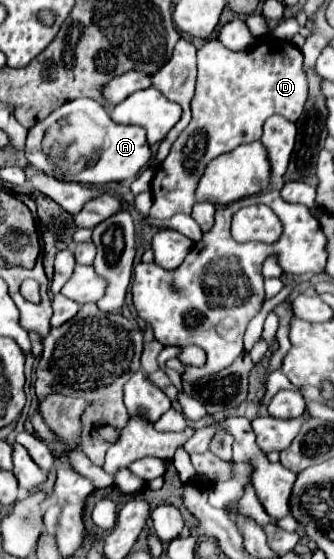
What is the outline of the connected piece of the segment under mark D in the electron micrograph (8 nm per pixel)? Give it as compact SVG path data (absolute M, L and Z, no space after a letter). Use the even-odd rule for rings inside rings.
M216 39L206 41L206 45L198 51L198 85L196 85L196 95L192 99L192 121L180 133L178 141L174 141L168 157L160 163L160 169L156 169L156 175L152 179L154 203L150 209L150 219L166 221L176 213L190 215L194 205L194 191L198 179L204 175L206 165L218 155L224 155L242 143L258 141L262 137L262 125L270 115L282 115L288 121L296 121L302 115L306 95L308 87L306 87L306 75L302 71L302 53L296 45L274 39L258 43L258 47L254 47L252 51L234 53L222 47L222 43L218 43Z

